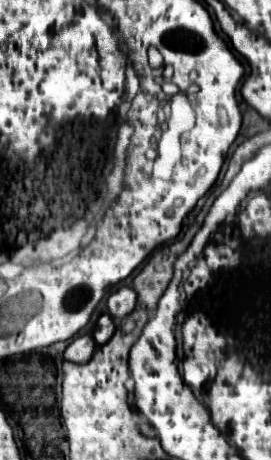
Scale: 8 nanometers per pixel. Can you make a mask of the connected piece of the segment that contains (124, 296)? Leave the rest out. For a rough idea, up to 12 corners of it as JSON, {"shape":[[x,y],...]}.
{"shape":[[128,286],[116,290],[106,302],[114,320],[128,316],[136,292]]}

